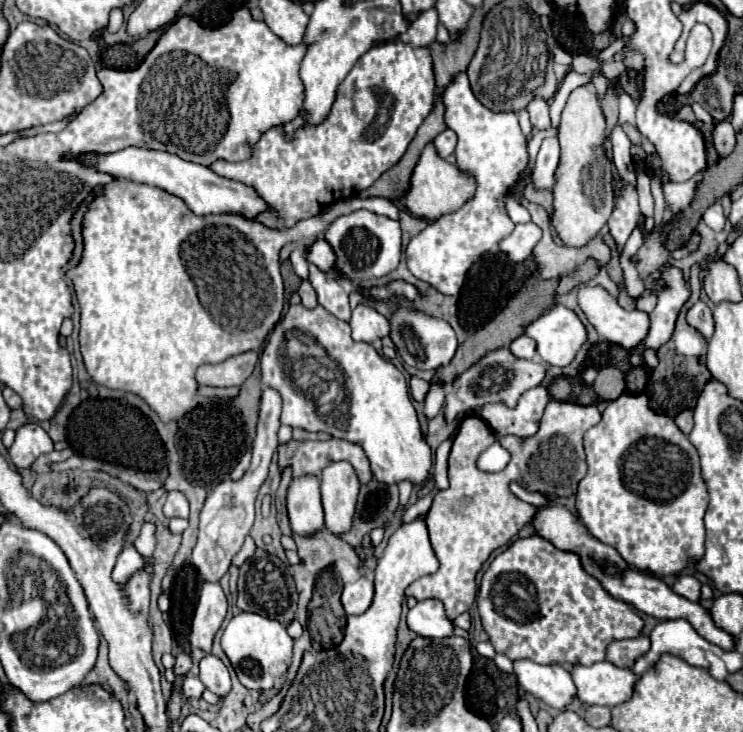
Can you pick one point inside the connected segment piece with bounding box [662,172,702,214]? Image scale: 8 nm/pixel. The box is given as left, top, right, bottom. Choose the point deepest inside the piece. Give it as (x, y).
(678, 196)

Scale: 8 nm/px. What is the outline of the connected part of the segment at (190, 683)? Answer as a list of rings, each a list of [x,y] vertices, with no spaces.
[[[186,676],[182,682],[182,694],[186,698],[200,698],[204,692],[204,684],[196,676]]]

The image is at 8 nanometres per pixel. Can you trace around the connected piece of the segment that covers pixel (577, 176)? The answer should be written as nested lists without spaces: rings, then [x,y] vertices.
[[[578,86],[568,96],[558,126],[558,140],[562,156],[554,184],[552,226],[566,246],[584,246],[608,222],[614,208],[612,162],[602,148],[604,114],[596,94],[588,86]]]

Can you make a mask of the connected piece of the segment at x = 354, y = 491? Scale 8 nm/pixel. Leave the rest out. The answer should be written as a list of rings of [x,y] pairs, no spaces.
[[[334,462],[322,472],[322,506],[326,530],[334,536],[352,528],[360,482],[348,462]]]

